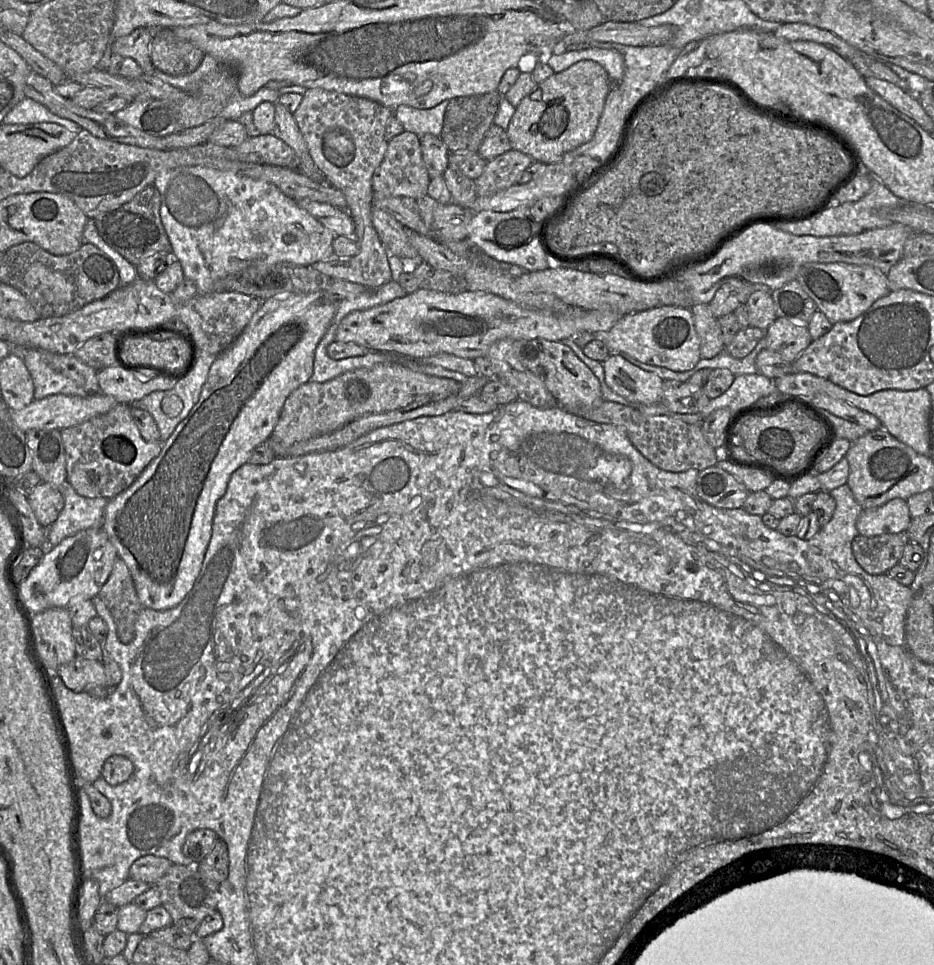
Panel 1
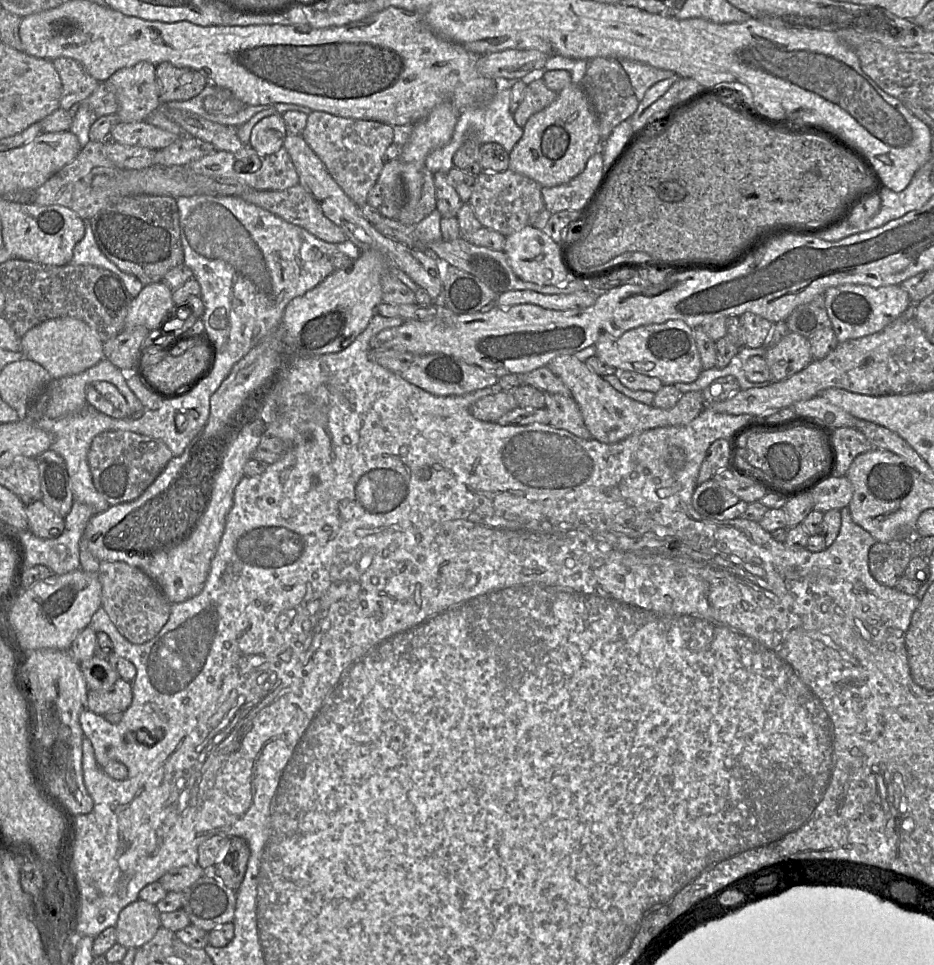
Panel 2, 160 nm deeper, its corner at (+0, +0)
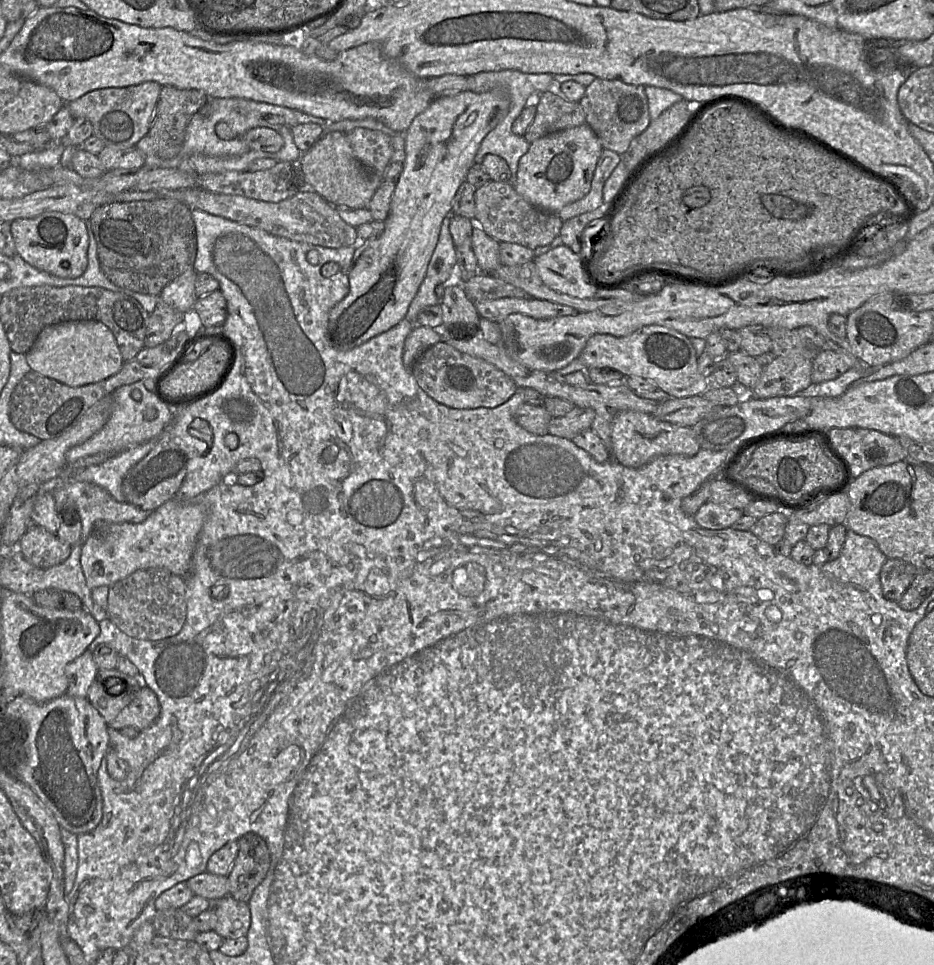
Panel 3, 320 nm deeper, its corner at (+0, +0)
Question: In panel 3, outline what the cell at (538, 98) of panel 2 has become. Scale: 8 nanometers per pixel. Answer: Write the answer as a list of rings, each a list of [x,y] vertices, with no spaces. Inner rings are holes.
[[[546,91],[537,98],[536,114],[524,137],[531,144],[548,134],[580,126],[585,123],[586,116],[579,103],[567,100],[560,93]]]

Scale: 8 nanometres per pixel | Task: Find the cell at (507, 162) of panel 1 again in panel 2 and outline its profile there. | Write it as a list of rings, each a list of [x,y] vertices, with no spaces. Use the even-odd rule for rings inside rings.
[[[482,171],[471,194],[470,205],[483,227],[509,236],[526,226],[533,225],[539,214],[546,208],[542,197],[542,186],[535,180],[512,171]]]

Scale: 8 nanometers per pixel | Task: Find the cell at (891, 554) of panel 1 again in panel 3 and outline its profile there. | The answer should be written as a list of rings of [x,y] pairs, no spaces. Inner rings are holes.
[[[887,558],[880,572],[884,597],[899,604],[903,594],[911,585],[915,568],[906,560]]]

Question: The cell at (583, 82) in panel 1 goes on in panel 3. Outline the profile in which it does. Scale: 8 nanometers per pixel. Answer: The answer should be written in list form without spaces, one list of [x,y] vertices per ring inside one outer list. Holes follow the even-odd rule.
[[[587,123],[541,137],[532,142],[528,151],[520,158],[515,189],[531,205],[547,212],[558,213],[564,206],[580,200],[589,192],[602,150],[598,137]]]

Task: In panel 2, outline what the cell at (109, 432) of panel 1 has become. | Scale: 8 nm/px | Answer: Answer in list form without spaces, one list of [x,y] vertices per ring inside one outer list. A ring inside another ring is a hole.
[[[106,431],[97,435],[87,454],[93,484],[110,505],[140,497],[173,457],[170,448],[160,439],[130,431]]]

